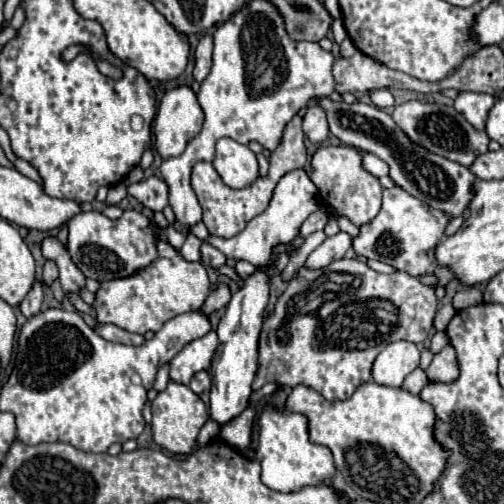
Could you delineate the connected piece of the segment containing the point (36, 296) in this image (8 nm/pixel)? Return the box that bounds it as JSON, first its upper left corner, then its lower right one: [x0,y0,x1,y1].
[21,281,43,317]

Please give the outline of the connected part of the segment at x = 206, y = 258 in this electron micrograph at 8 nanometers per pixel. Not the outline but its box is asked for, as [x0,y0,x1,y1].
[201,243,227,269]

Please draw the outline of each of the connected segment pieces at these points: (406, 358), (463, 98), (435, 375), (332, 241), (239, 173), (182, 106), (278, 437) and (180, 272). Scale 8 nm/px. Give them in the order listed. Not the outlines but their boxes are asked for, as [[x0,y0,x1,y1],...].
[[373,341,419,387],[455,91,495,129],[425,345,459,383],[305,233,353,269],[213,139,259,189],[153,85,203,159],[257,403,335,493],[93,239,209,335]]

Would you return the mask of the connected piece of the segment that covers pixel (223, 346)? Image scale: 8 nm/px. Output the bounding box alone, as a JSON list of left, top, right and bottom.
[209,247,289,427]

